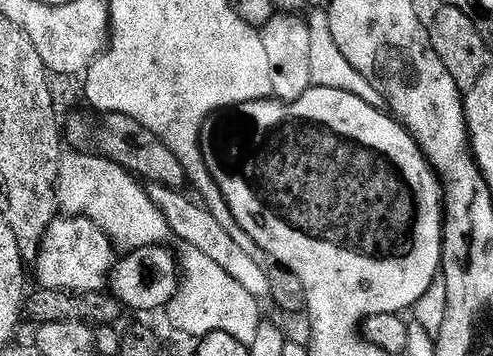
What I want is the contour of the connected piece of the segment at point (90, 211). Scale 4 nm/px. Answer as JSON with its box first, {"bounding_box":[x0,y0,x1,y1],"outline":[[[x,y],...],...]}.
{"bounding_box":[56,153,173,249],"outline":[[[68,153],[61,158],[60,171],[56,175],[56,202],[59,210],[68,217],[88,219],[104,235],[113,248],[135,249],[137,247],[159,247],[173,238],[166,217],[150,201],[145,184],[128,171],[123,171],[108,159],[87,153]]]}

